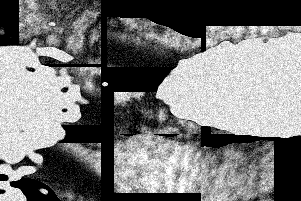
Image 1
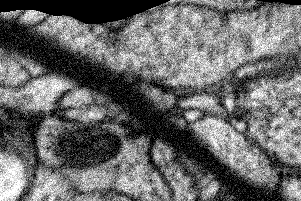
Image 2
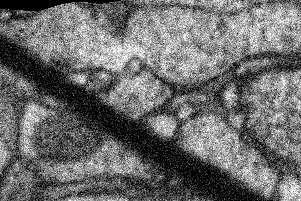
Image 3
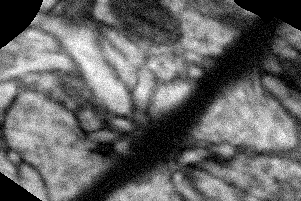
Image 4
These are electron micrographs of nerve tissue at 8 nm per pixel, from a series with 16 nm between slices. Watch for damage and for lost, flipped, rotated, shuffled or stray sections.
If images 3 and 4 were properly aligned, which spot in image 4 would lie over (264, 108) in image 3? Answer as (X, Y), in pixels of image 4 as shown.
(243, 177)

